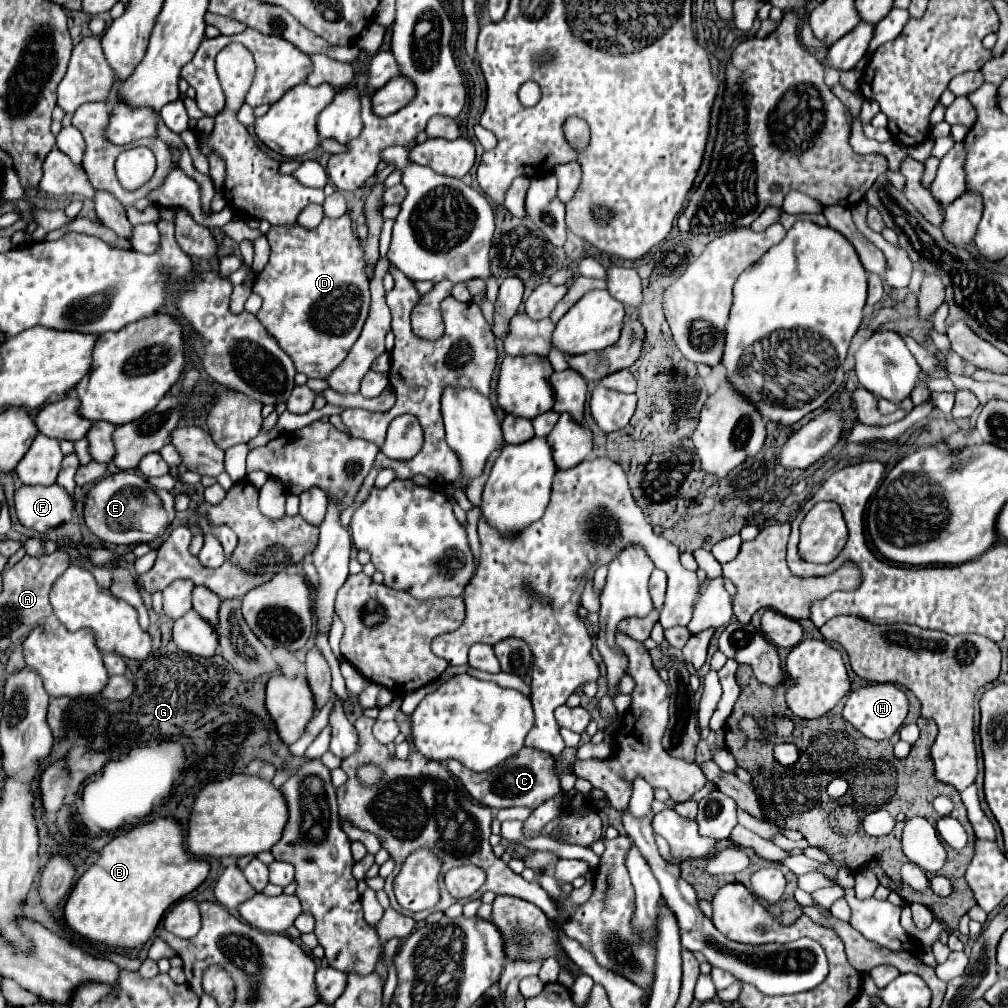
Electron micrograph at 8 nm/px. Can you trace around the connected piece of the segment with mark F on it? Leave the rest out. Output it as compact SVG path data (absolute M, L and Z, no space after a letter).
M53 484L53 486L21 486L15 492L15 512L17 512L19 522L25 528L31 528L37 532L47 532L47 528L55 528L55 526L65 524L73 518L75 496L69 494L59 484Z

